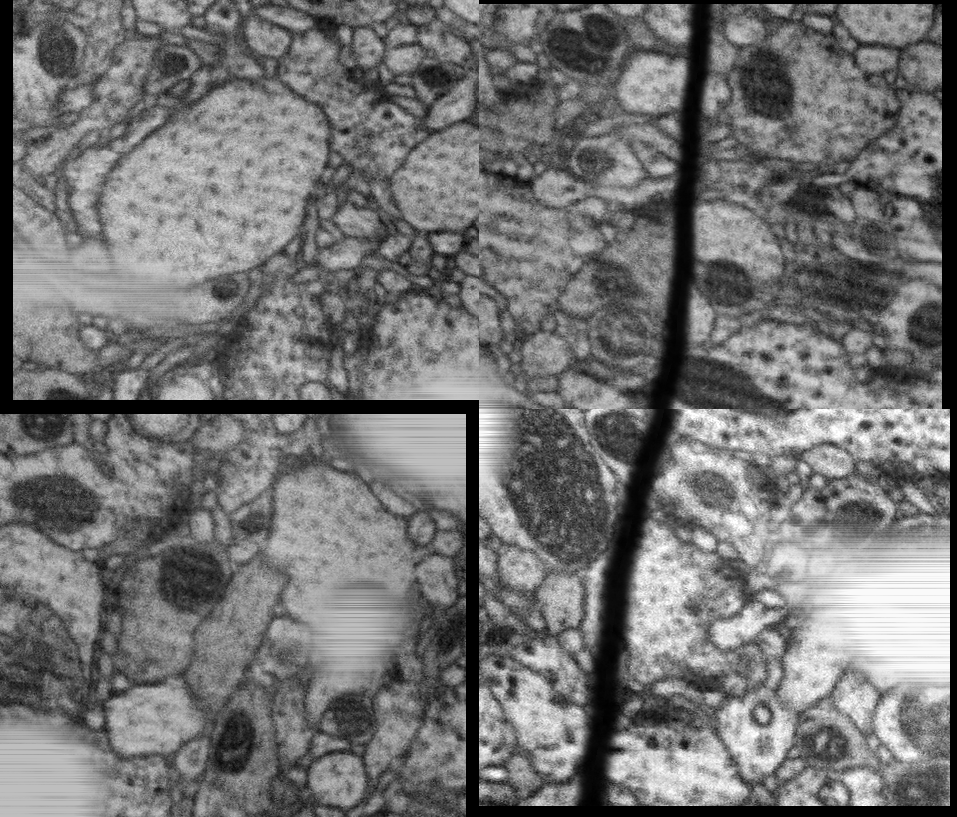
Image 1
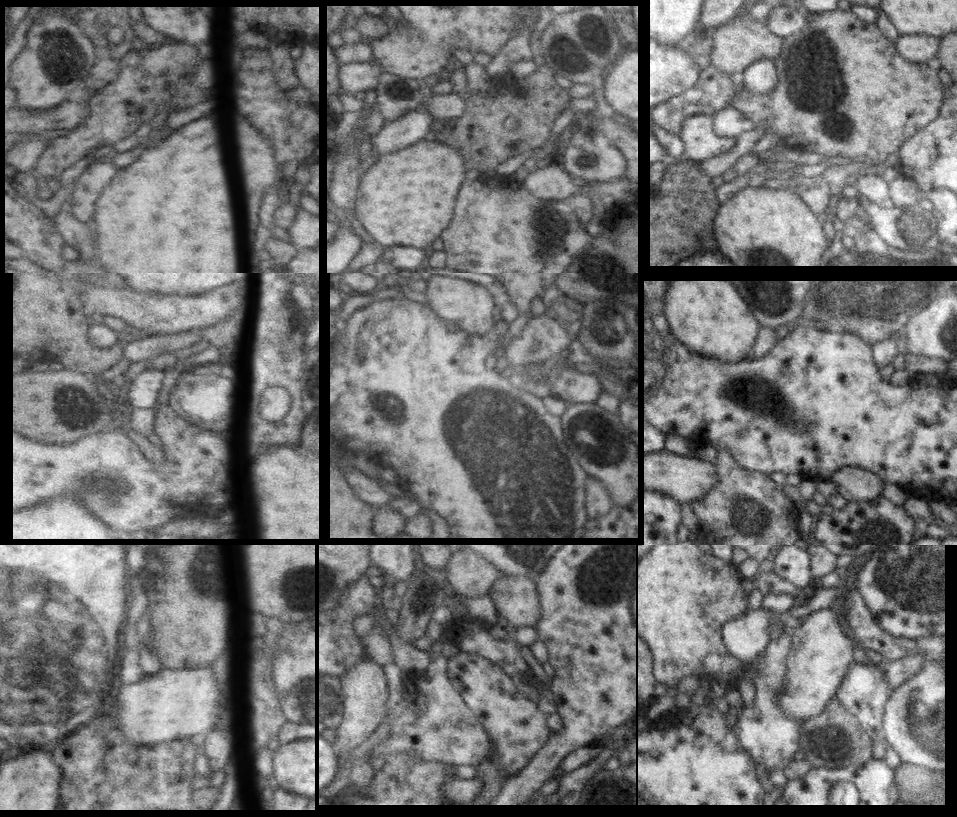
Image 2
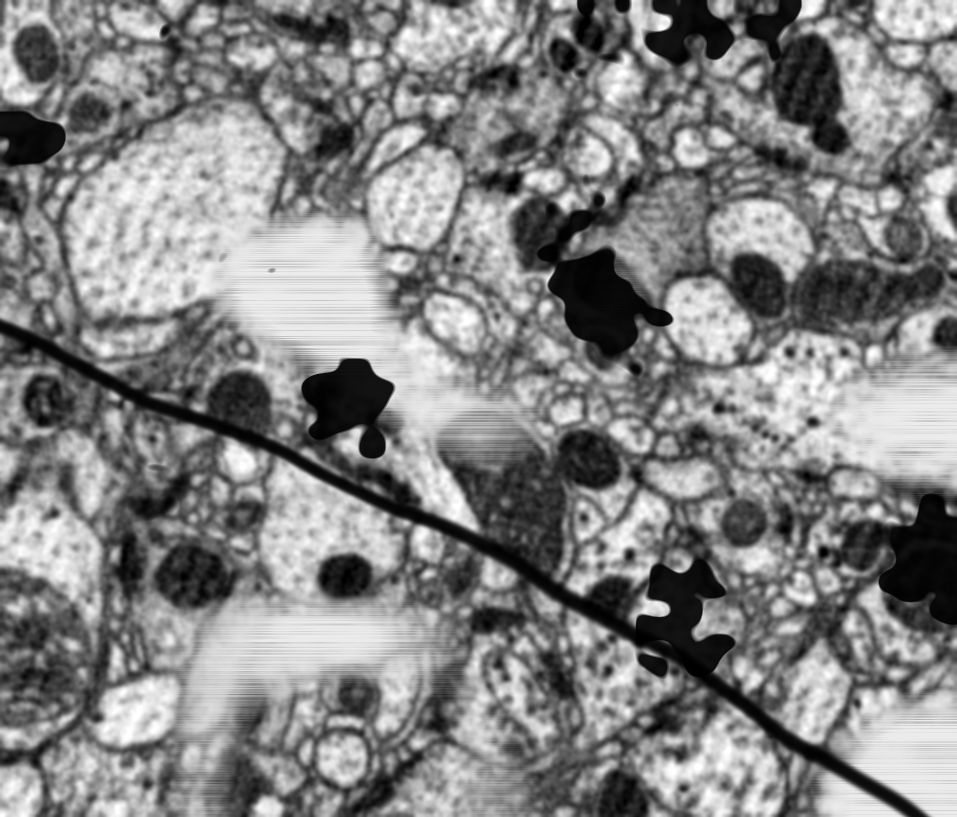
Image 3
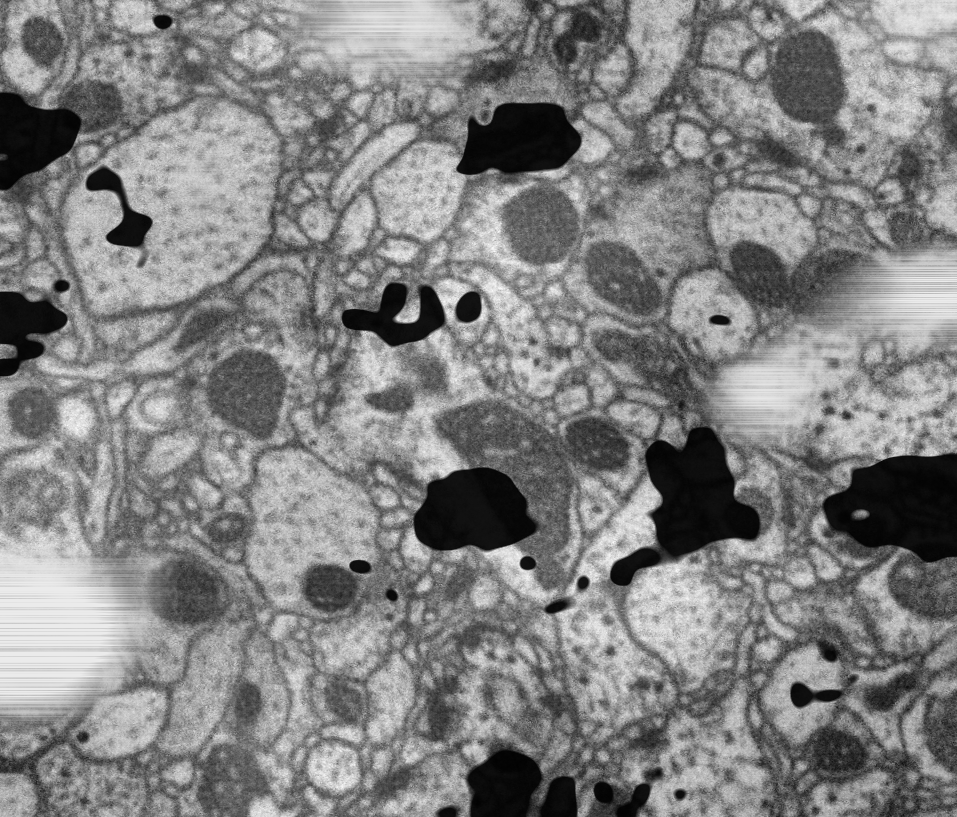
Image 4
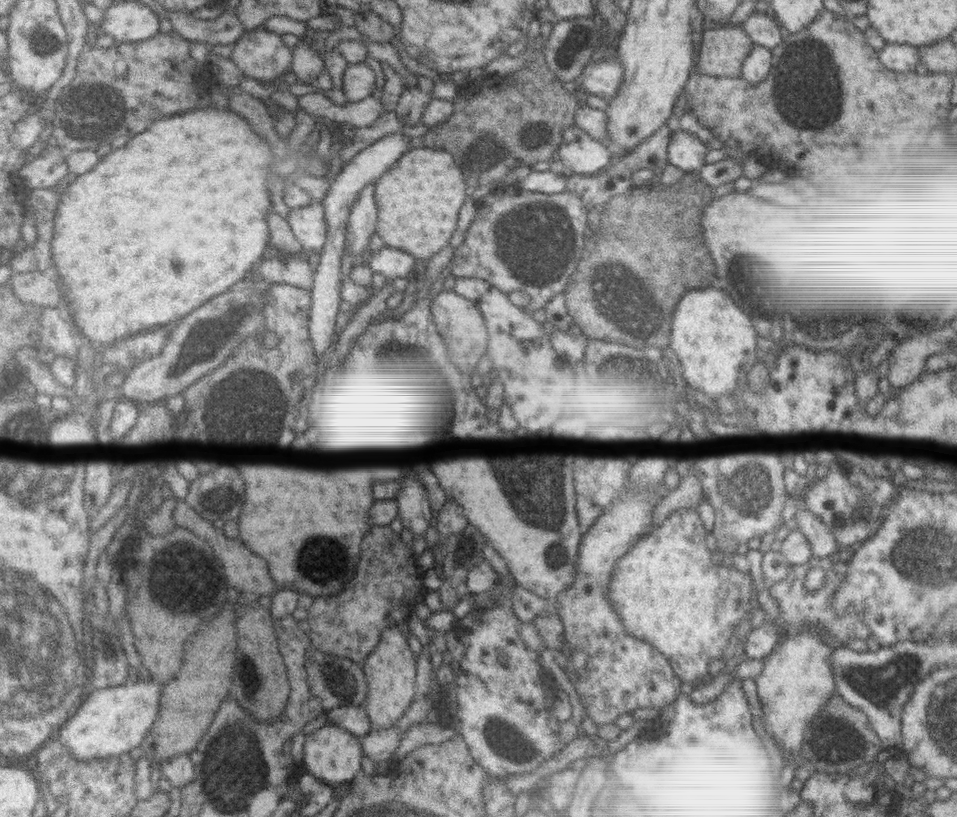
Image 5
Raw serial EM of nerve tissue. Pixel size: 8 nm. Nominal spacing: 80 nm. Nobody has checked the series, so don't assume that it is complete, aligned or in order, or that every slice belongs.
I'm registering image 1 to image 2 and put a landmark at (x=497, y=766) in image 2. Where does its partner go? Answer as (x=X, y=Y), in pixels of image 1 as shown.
(x=537, y=770)

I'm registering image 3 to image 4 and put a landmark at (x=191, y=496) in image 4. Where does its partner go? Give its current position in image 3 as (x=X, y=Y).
(x=198, y=484)

